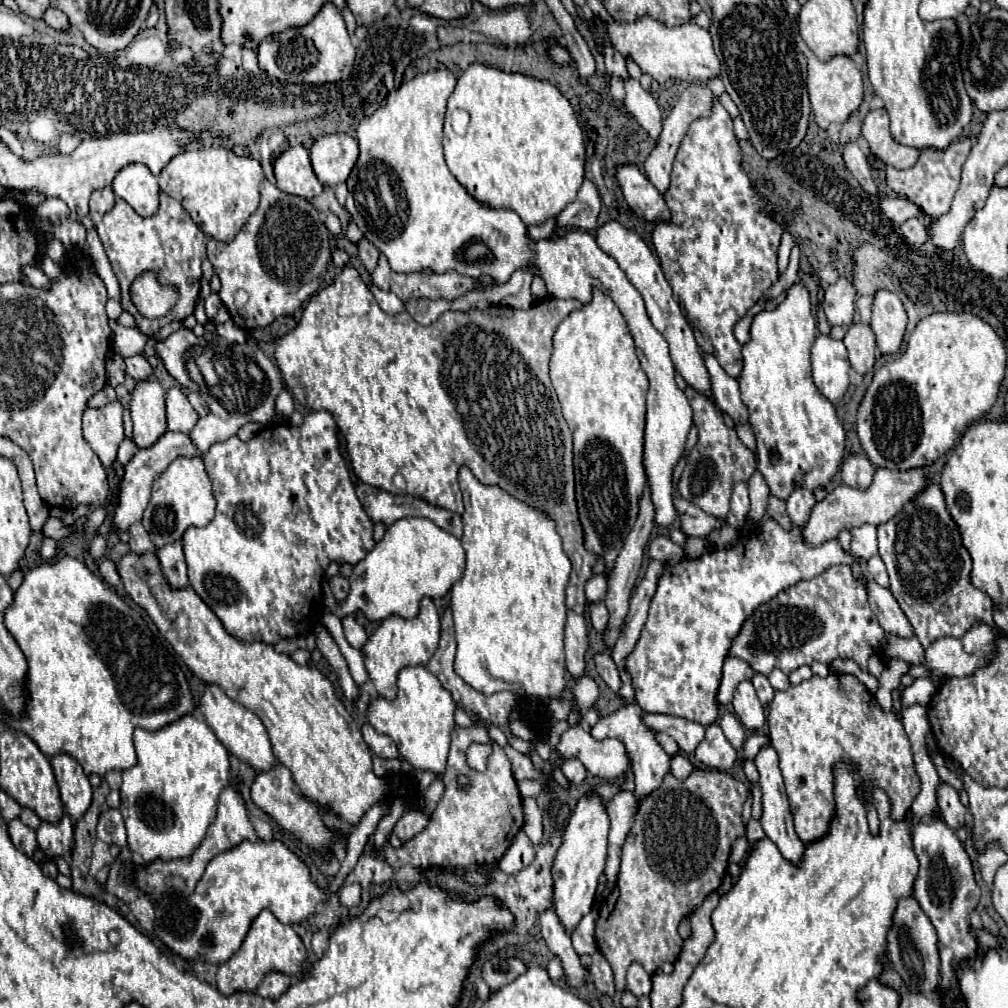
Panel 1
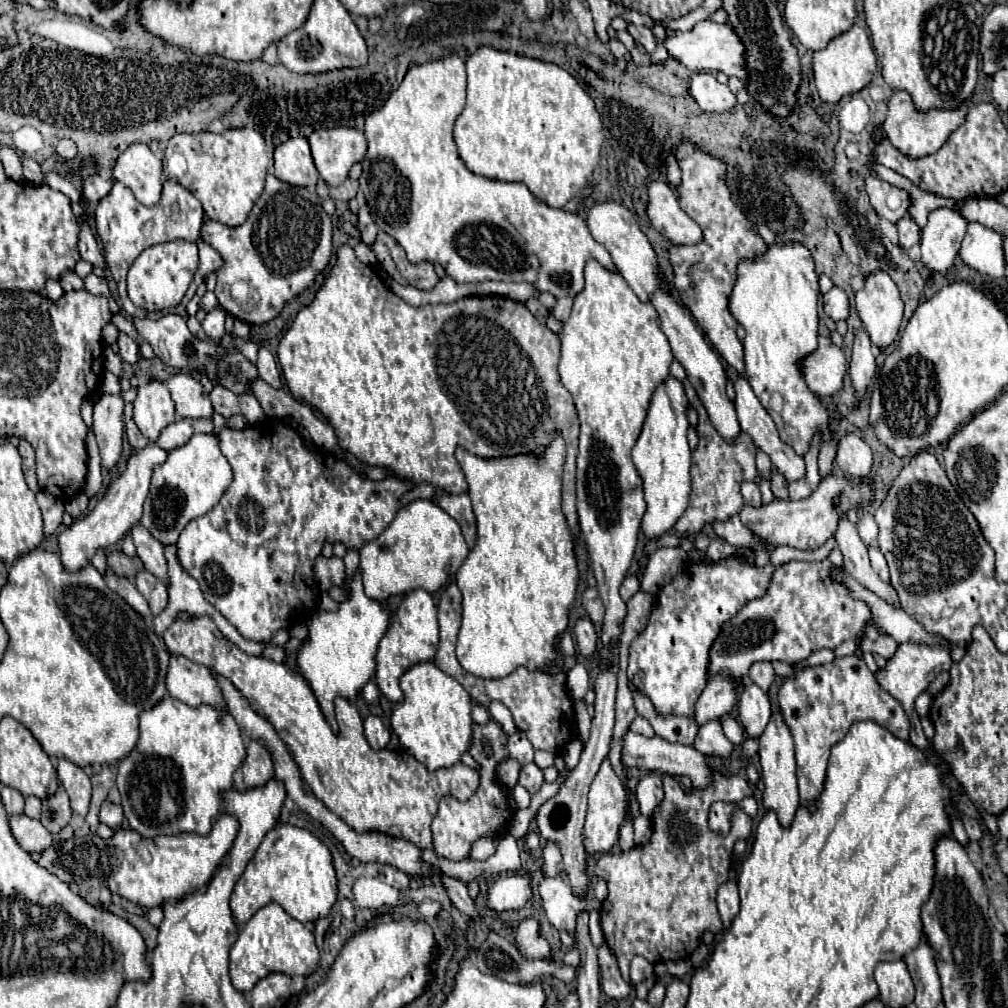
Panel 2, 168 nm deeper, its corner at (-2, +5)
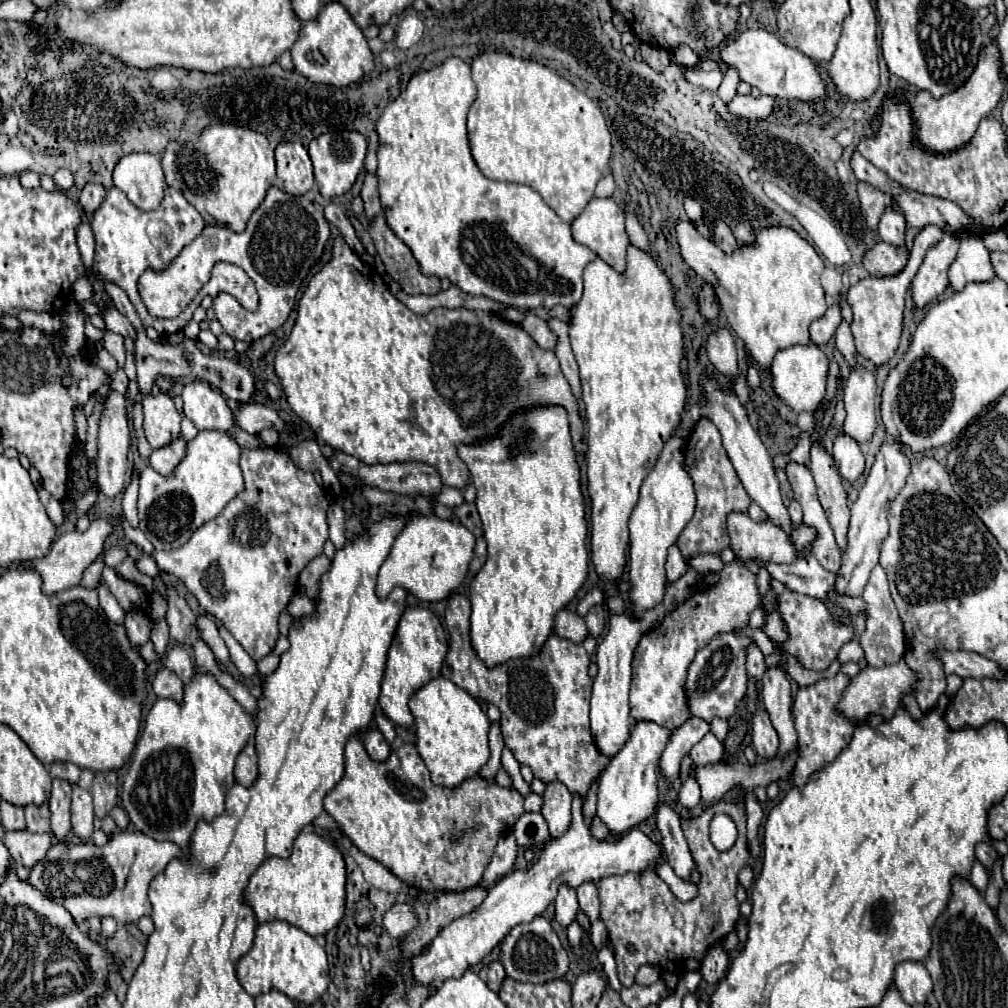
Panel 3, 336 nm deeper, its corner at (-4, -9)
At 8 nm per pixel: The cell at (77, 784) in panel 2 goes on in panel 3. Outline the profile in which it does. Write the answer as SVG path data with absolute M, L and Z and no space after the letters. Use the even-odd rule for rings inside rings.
M78 784L74 786L72 792L72 832L82 840L90 842L92 840L92 826L94 820L94 808L92 808L92 796L88 790L80 788Z

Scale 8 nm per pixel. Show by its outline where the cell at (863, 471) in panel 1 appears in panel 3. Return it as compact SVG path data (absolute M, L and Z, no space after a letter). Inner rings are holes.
M840 432L834 438L832 454L834 454L836 470L844 480L854 482L856 478L862 476L862 472L864 472L864 456L862 456L860 446L858 446L858 442L854 438Z

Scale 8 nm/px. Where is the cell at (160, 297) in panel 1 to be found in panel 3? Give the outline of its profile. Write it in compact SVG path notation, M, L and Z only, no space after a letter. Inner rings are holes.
M272 186L264 202L254 210L244 232L236 234L230 228L208 224L202 230L202 234L190 246L186 246L166 270L158 274L148 270L140 278L138 290L152 316L174 318L192 302L202 286L210 280L210 272L216 262L236 264L256 284L260 296L260 310L248 312L238 304L238 300L234 300L228 294L220 294L218 298L214 298L214 310L218 322L230 338L254 342L274 332L286 322L288 314L294 308L296 292L302 280L306 278L310 266L322 256L328 236L330 226L322 214L322 208L316 208L304 196L290 196Z

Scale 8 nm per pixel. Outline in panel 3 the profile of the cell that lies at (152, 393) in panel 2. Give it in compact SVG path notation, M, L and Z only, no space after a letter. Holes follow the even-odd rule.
M164 392L146 396L144 404L144 430L152 448L164 448L180 436L182 414L176 410L172 398Z

